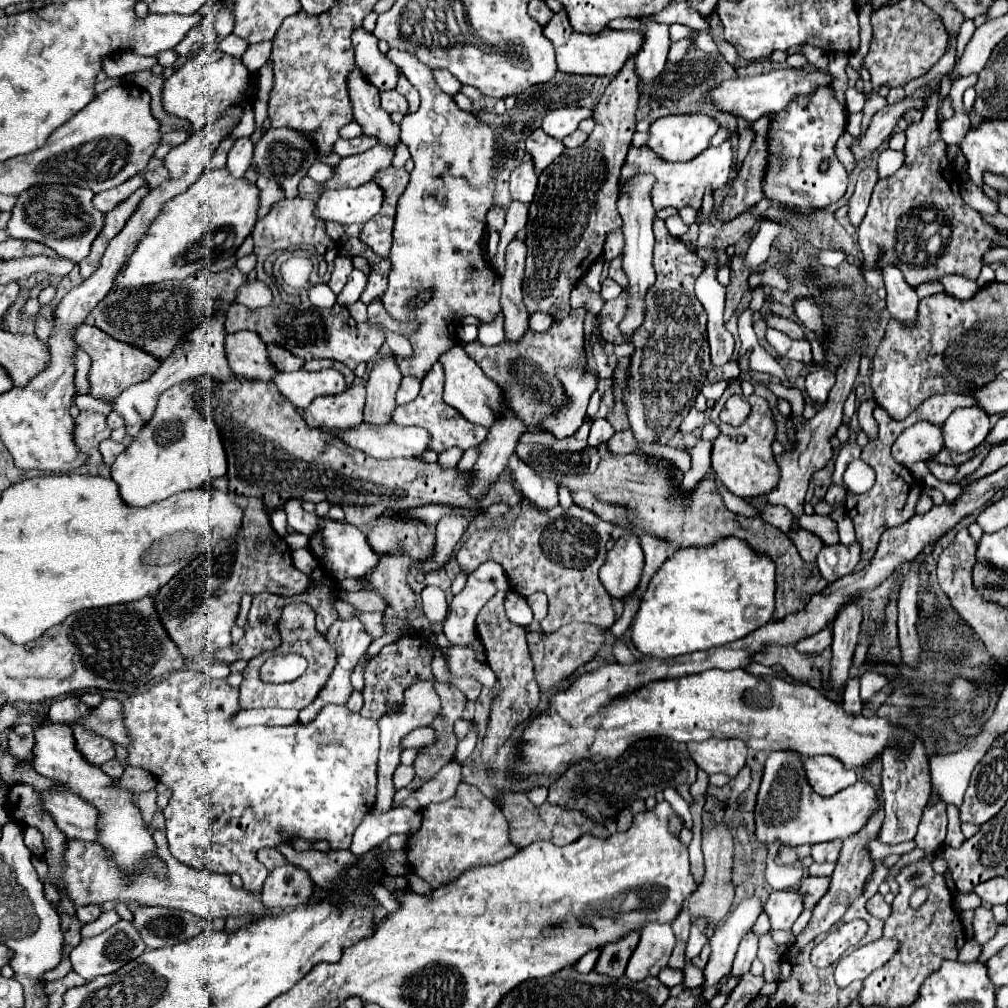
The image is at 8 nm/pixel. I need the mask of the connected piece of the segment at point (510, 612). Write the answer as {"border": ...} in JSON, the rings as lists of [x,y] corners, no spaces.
{"border":[[[508,591],[504,607],[506,607],[506,615],[510,617],[510,621],[514,621],[522,627],[528,627],[532,623],[532,609],[528,607],[524,597],[518,597],[518,593]]]}

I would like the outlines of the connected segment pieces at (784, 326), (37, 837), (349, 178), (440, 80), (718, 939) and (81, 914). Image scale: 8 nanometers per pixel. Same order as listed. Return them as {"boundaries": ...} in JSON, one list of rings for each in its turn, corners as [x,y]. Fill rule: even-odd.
{"boundaries":[[[[768,313],[768,315],[764,315],[764,321],[766,321],[768,327],[774,327],[778,331],[784,331],[790,337],[802,337],[804,335],[802,333],[802,327],[796,321],[788,319],[788,317],[782,317],[782,315],[776,315],[776,313]]],[[[28,827],[26,831],[24,831],[24,835],[26,835],[26,845],[30,847],[30,851],[34,853],[34,855],[44,855],[44,843],[42,843],[42,833],[38,833],[36,829],[32,829],[32,827]]],[[[376,145],[366,153],[344,157],[338,163],[338,173],[334,179],[326,183],[326,189],[342,189],[342,187],[360,187],[376,177],[382,169],[390,167],[396,153],[396,145]]],[[[436,69],[434,71],[434,79],[436,79],[436,83],[440,85],[440,89],[444,91],[444,93],[448,93],[448,95],[458,95],[460,93],[460,89],[462,89],[462,83],[452,75],[452,73],[446,73],[446,69]]],[[[750,897],[750,899],[744,899],[724,923],[718,925],[714,937],[710,939],[712,953],[710,953],[708,965],[704,967],[704,985],[700,987],[702,991],[706,987],[718,985],[722,977],[730,975],[730,967],[736,955],[738,943],[748,933],[748,929],[754,925],[760,913],[762,913],[760,899]]],[[[100,905],[80,906],[76,909],[76,915],[80,919],[80,923],[86,925],[96,921],[102,915],[102,907]]]]}

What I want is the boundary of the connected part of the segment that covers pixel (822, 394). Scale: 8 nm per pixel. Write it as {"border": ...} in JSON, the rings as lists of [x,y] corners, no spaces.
{"border":[[[816,367],[814,371],[810,371],[806,377],[806,393],[812,399],[812,403],[824,405],[834,381],[836,381],[836,375],[828,367]]]}

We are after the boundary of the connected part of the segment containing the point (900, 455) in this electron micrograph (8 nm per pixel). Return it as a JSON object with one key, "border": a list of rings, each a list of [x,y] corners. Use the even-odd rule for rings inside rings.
{"border":[[[922,421],[908,427],[896,439],[896,443],[892,445],[892,457],[900,465],[910,467],[918,461],[930,461],[942,447],[944,447],[944,441],[942,441],[940,427],[928,421]]]}

